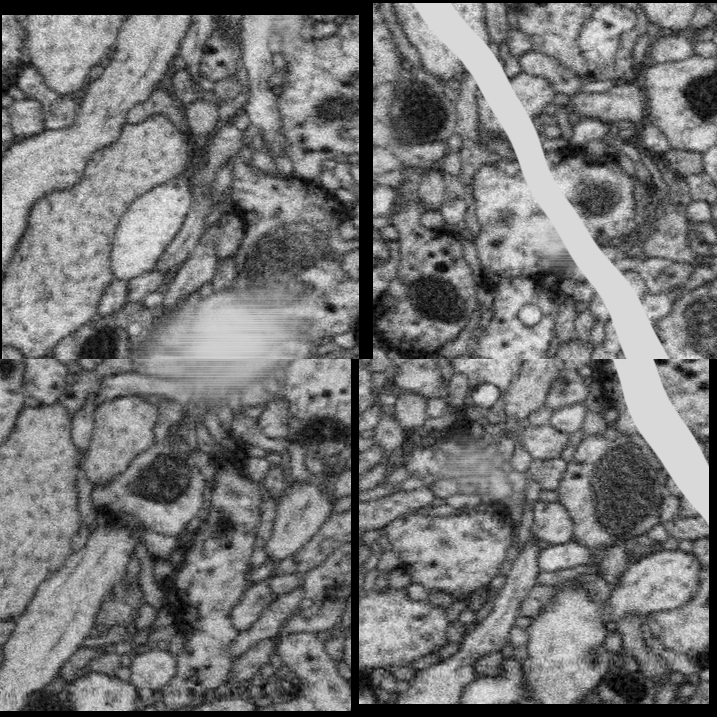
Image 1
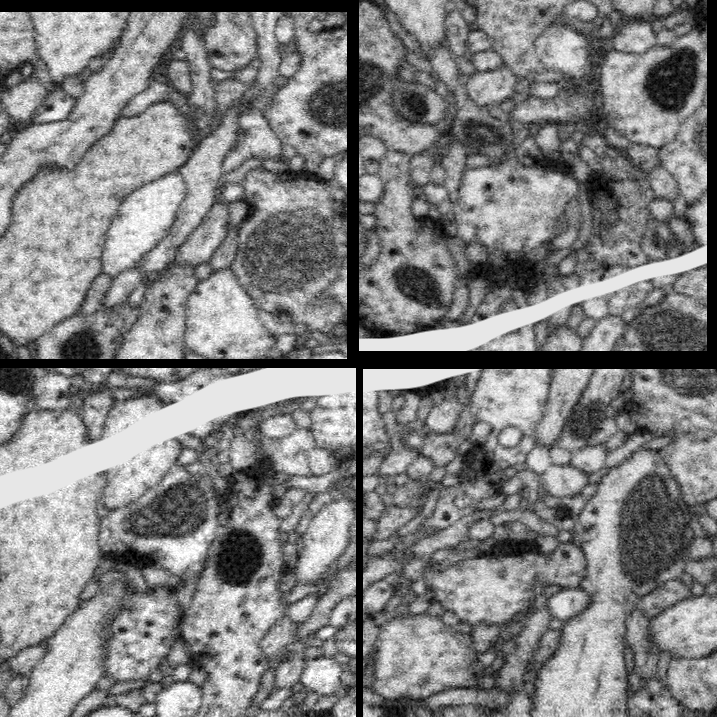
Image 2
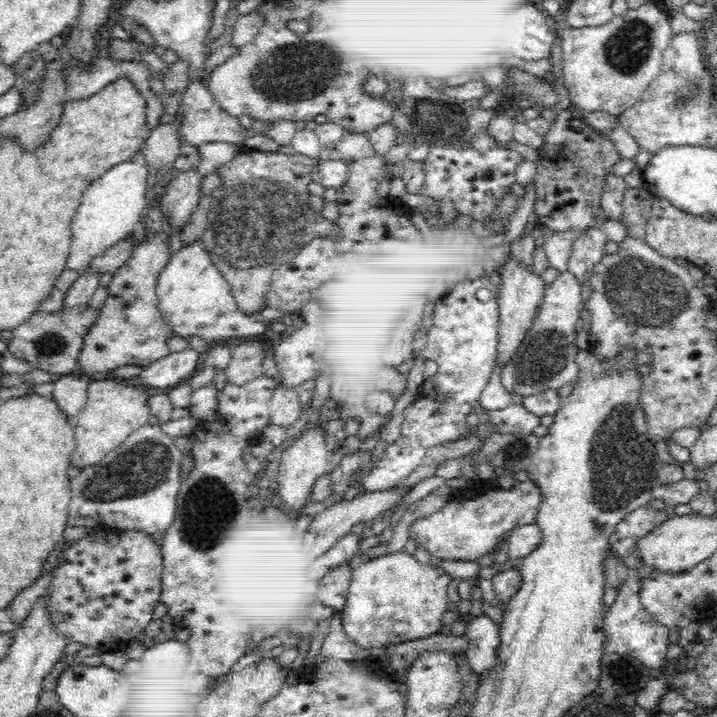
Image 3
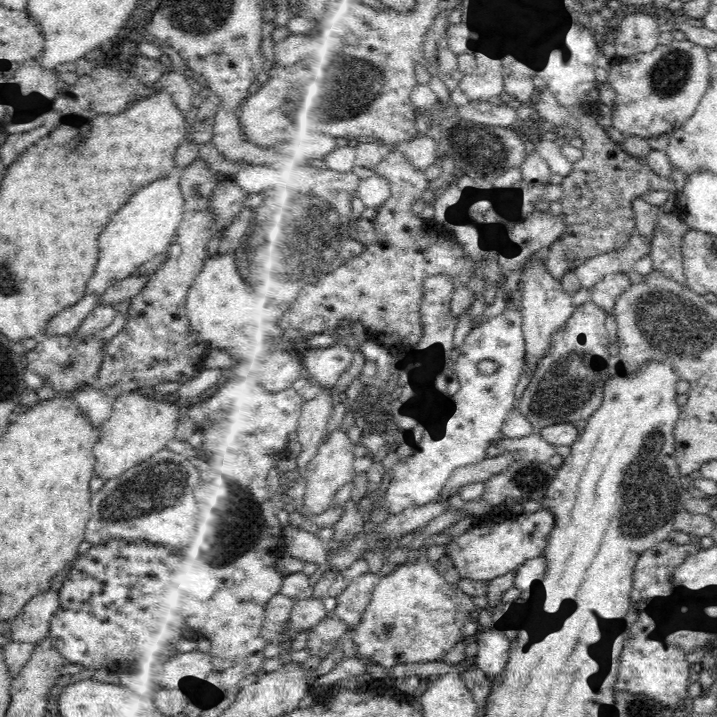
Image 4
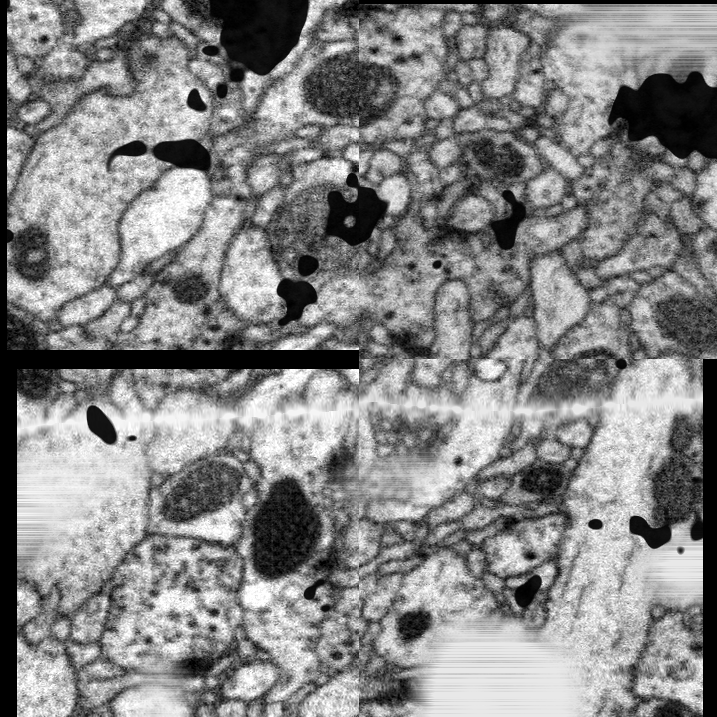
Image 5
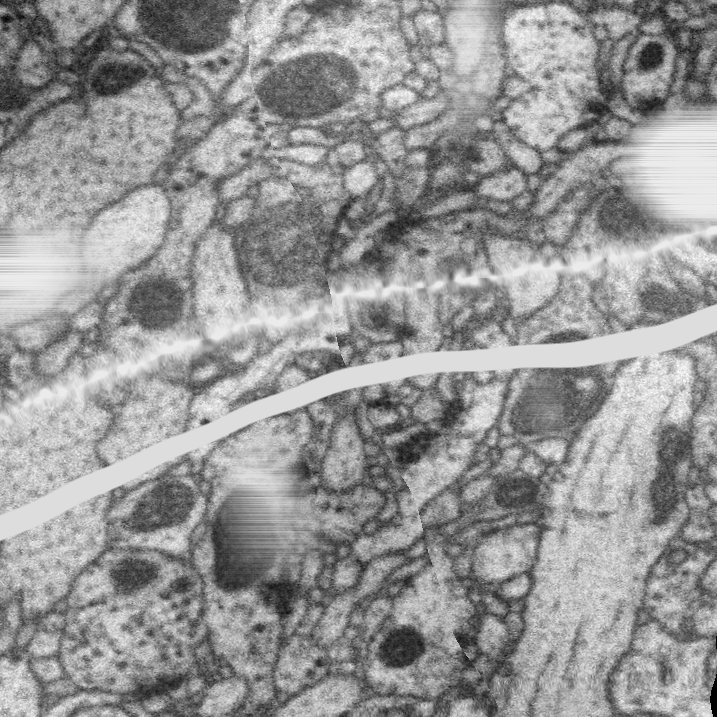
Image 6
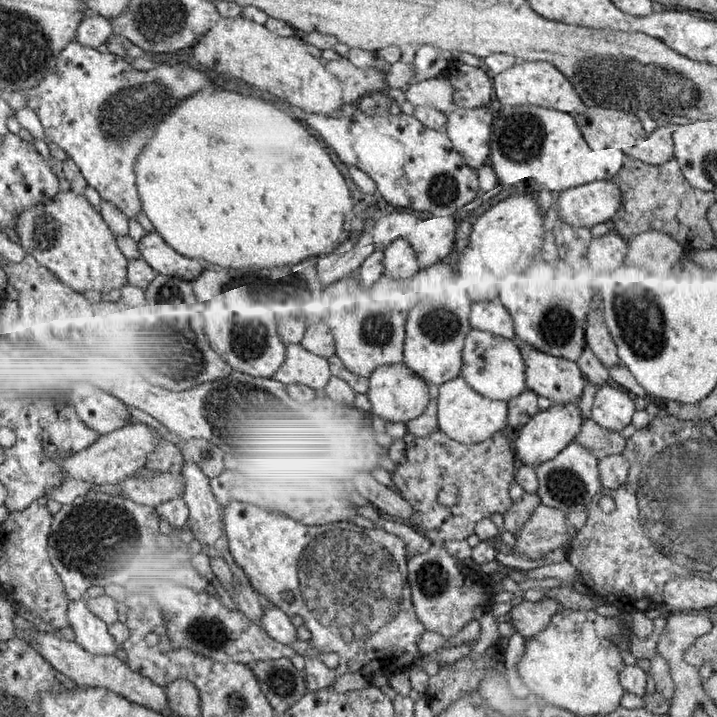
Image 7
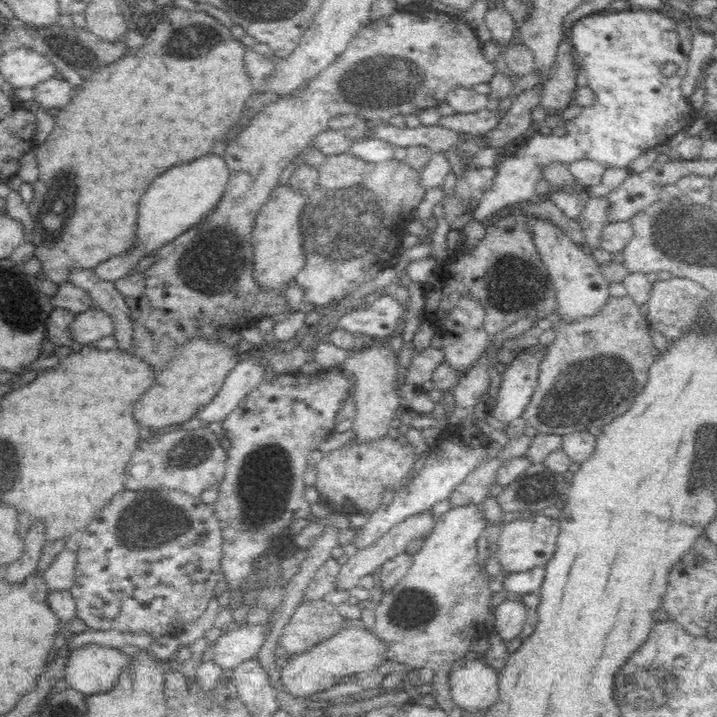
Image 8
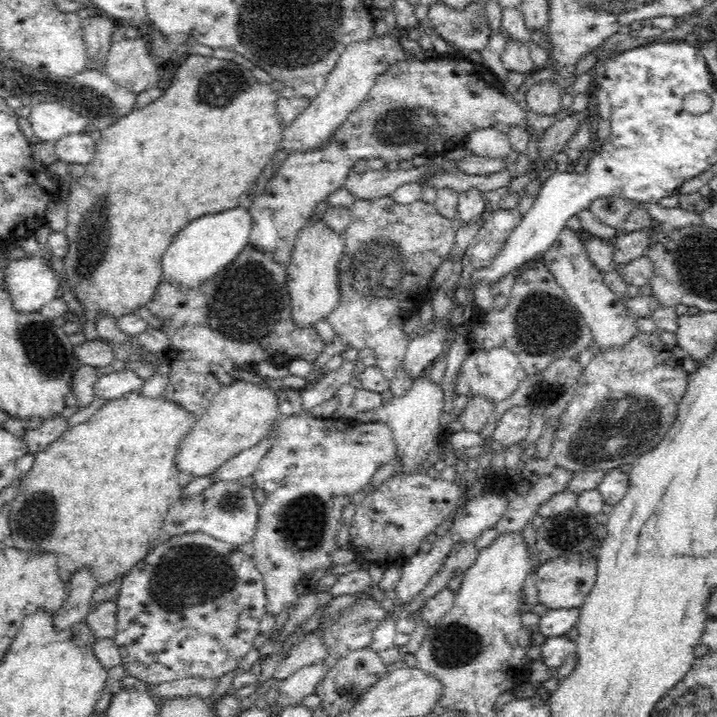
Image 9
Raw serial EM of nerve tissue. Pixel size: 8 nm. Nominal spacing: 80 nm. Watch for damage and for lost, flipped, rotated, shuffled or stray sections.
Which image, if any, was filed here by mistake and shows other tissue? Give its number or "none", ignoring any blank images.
7

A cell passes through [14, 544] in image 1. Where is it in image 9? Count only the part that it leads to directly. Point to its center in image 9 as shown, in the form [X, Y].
[98, 497]

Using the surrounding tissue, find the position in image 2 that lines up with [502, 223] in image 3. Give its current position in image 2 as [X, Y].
[538, 251]

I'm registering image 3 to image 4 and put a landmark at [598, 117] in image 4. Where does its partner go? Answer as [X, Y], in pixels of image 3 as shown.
[559, 88]

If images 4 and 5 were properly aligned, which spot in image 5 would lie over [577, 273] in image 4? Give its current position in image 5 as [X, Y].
[595, 276]

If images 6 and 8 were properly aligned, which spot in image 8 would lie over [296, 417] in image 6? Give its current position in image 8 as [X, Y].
[325, 378]

